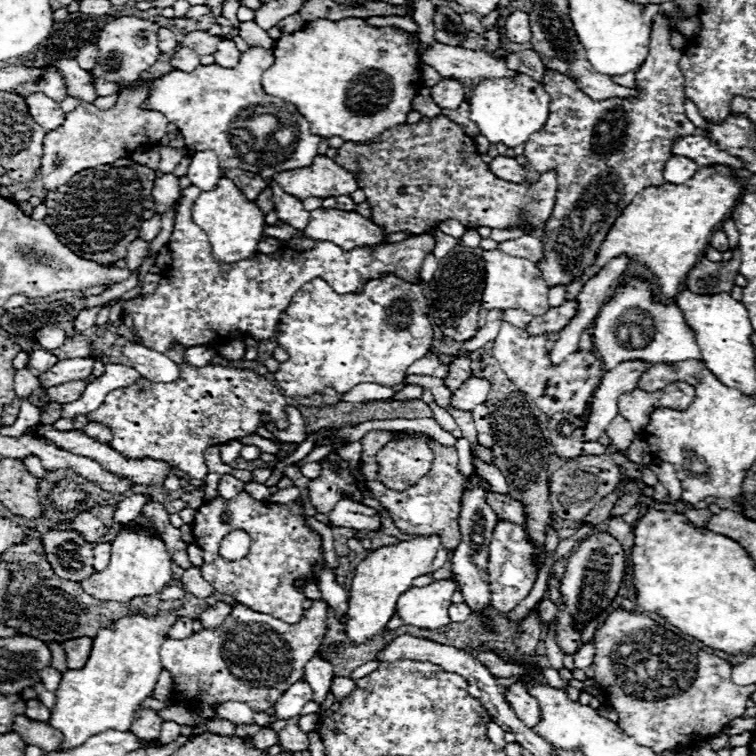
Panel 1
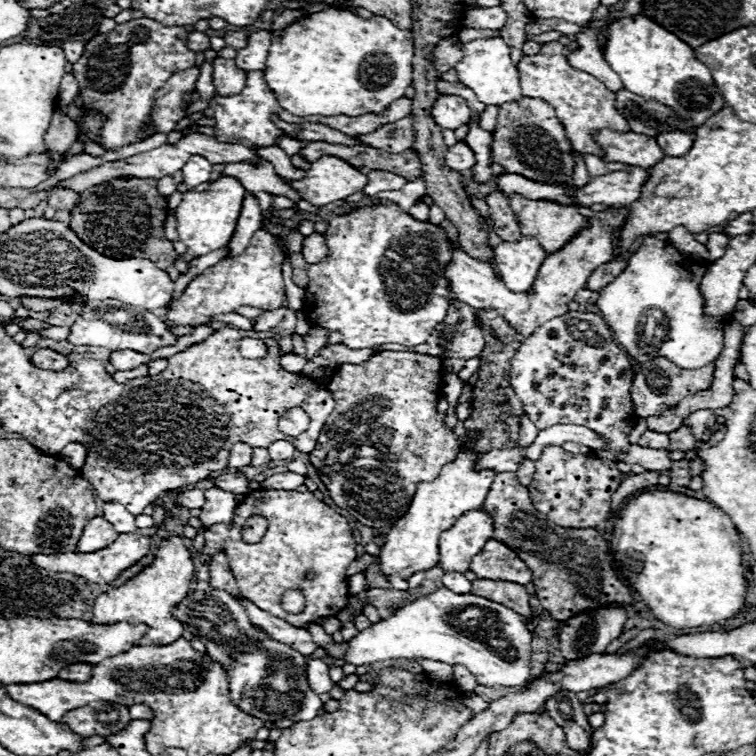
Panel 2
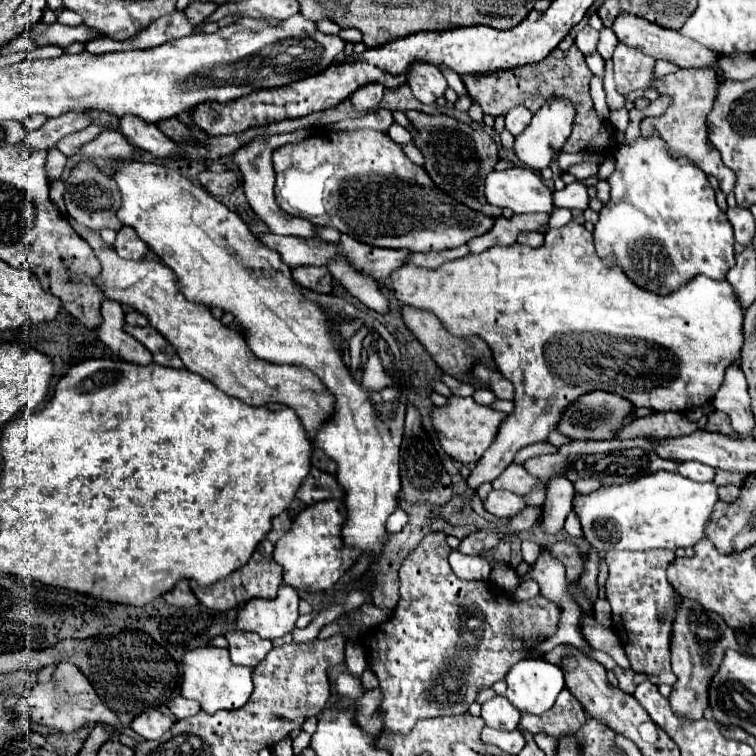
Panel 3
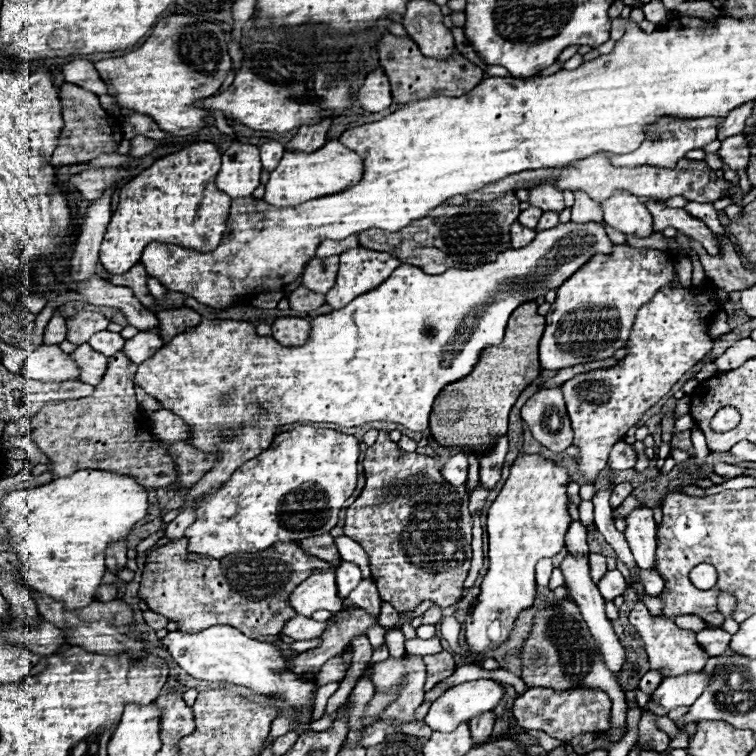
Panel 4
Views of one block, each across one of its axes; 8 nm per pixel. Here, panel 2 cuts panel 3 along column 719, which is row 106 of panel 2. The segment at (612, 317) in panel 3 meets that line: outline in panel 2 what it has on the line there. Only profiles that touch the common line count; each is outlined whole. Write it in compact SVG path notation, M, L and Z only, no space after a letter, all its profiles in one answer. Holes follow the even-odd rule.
M324 8L322 12L316 12L314 16L306 16L294 24L290 24L284 30L276 30L272 32L272 44L270 44L270 54L268 54L268 64L266 64L266 84L268 88L276 94L280 106L294 114L294 116L362 116L364 112L370 114L382 114L394 100L404 96L404 90L412 84L412 52L414 52L414 36L408 30L400 30L392 20L384 18L384 16L372 16L372 18L360 18L352 12L346 10L334 10L334 8Z

